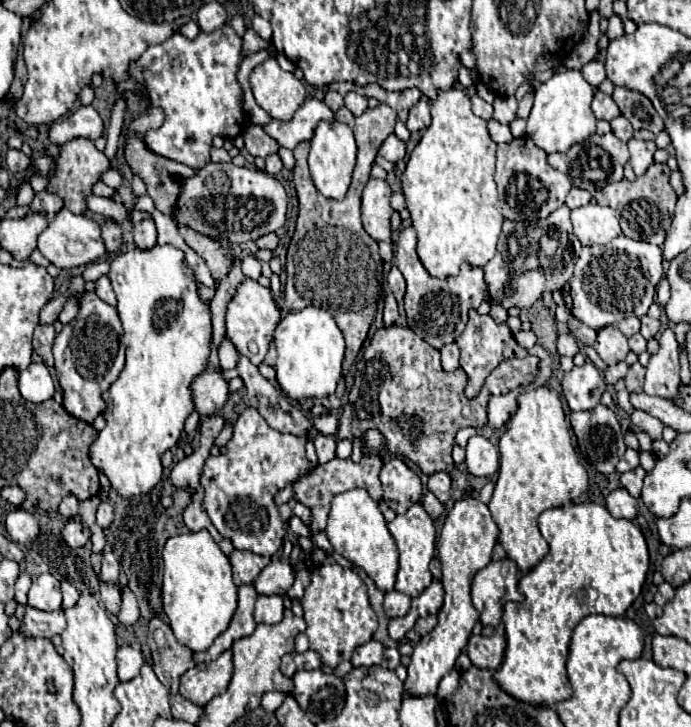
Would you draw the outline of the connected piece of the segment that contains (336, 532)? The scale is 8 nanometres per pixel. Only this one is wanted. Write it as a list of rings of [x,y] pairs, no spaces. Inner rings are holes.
[[[350,489],[334,497],[326,535],[334,551],[344,559],[352,561],[354,565],[362,567],[372,577],[376,587],[382,587],[382,591],[394,589],[398,571],[398,547],[394,543],[392,533],[386,527],[380,505],[368,495],[366,489]]]

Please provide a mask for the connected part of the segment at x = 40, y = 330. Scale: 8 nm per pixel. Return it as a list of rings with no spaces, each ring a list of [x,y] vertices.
[[[38,325],[34,333],[34,351],[44,361],[44,365],[52,371],[54,359],[52,359],[52,343],[54,343],[54,327],[52,325]]]

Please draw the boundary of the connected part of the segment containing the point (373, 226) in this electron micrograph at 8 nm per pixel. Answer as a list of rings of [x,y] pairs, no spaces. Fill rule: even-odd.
[[[370,179],[362,193],[362,221],[366,233],[376,241],[390,243],[390,217],[394,209],[390,207],[392,189],[384,179]]]

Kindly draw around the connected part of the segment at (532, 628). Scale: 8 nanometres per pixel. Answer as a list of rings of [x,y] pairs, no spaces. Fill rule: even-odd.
[[[580,503],[570,507],[548,509],[540,515],[540,533],[548,541],[550,551],[518,581],[518,591],[524,595],[520,603],[506,603],[502,611],[502,623],[506,629],[506,653],[502,665],[494,673],[494,681],[510,697],[536,707],[552,707],[558,701],[572,697],[572,687],[566,677],[568,643],[574,627],[592,613],[604,613],[612,617],[624,615],[624,611],[640,595],[648,573],[648,547],[640,529],[628,519],[614,519],[604,505]],[[588,591],[596,591],[596,599],[588,597]]]

